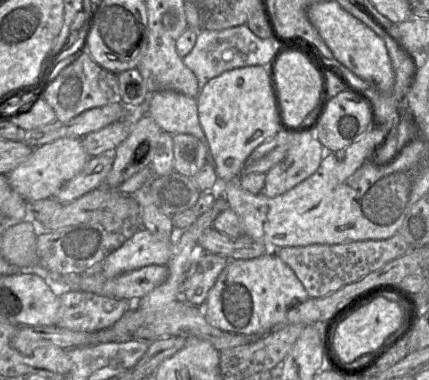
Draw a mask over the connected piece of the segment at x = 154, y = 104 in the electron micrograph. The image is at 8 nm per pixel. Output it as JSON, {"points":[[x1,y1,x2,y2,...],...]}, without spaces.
{"points":[[162,90,151,94,148,115,170,134,190,134,201,140,207,148,207,163,215,166,206,136,198,117,195,98,173,90]]}

